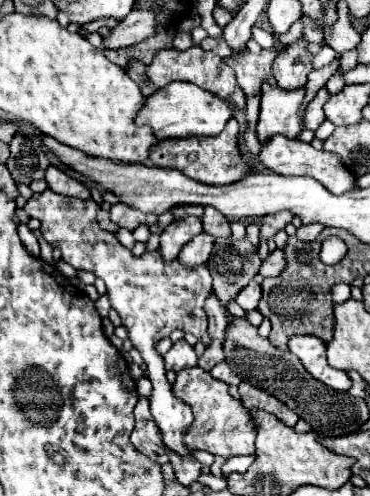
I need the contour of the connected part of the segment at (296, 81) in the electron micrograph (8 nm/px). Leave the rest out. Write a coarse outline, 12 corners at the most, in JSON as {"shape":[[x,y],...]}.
{"shape":[[306,40],[290,44],[272,64],[284,90],[300,90],[312,72]]}

